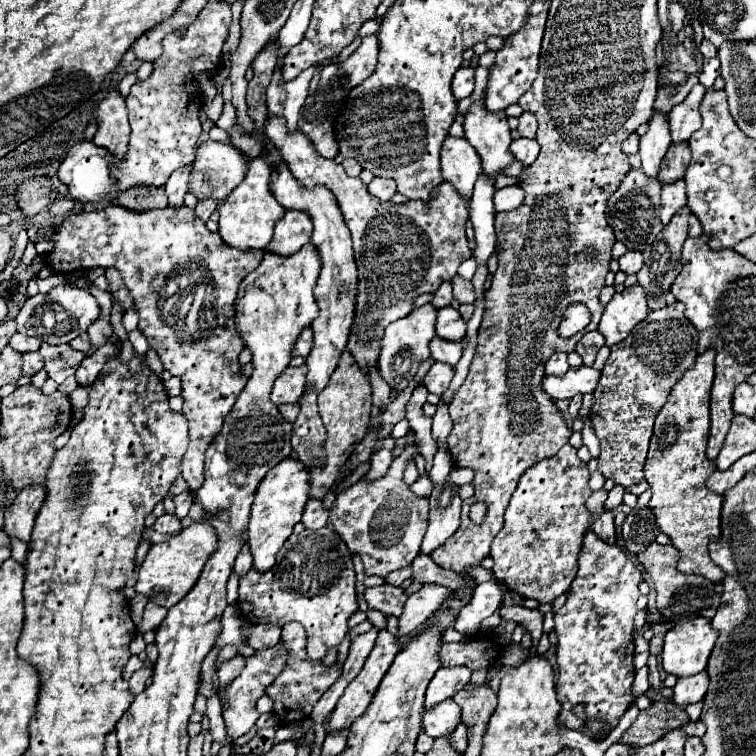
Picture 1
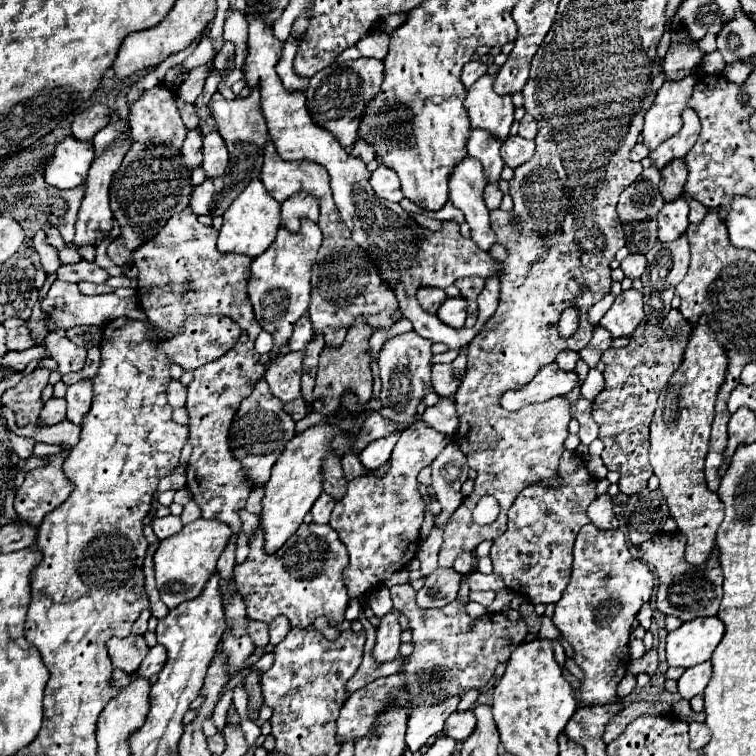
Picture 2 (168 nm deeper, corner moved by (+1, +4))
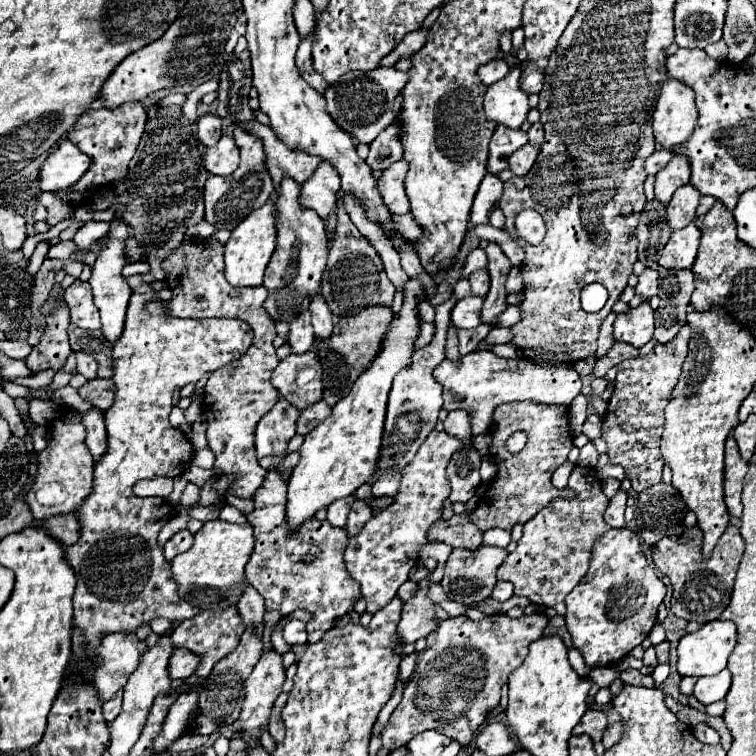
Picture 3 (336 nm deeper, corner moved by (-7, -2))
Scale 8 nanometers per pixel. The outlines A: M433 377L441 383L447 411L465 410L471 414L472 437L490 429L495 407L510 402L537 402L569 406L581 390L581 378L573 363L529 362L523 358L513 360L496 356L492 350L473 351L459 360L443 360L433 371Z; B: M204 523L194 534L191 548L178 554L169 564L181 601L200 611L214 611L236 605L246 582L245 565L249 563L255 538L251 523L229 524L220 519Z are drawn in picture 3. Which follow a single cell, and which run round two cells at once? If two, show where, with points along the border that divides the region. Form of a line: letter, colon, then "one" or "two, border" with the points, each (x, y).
A: one
B: one

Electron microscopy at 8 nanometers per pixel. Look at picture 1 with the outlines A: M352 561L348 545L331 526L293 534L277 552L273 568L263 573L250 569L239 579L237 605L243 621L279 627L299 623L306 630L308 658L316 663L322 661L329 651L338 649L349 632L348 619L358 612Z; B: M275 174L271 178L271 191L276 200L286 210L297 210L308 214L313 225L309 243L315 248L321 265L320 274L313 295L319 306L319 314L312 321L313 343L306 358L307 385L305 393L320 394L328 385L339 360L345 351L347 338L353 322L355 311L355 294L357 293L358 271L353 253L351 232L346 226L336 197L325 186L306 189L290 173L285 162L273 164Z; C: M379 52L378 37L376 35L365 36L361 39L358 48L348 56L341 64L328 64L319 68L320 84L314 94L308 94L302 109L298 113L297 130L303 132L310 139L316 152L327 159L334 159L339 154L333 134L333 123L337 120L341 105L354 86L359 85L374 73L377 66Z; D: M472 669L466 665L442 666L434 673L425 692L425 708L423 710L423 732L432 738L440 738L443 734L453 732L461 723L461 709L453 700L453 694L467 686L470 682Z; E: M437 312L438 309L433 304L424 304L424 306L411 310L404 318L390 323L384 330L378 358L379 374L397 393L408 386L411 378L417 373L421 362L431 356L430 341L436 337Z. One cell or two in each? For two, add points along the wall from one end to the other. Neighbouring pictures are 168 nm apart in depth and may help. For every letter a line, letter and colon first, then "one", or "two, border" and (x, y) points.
A: one
B: one
C: one
D: two, border (452, 699), (446, 698), (425, 708)
E: one

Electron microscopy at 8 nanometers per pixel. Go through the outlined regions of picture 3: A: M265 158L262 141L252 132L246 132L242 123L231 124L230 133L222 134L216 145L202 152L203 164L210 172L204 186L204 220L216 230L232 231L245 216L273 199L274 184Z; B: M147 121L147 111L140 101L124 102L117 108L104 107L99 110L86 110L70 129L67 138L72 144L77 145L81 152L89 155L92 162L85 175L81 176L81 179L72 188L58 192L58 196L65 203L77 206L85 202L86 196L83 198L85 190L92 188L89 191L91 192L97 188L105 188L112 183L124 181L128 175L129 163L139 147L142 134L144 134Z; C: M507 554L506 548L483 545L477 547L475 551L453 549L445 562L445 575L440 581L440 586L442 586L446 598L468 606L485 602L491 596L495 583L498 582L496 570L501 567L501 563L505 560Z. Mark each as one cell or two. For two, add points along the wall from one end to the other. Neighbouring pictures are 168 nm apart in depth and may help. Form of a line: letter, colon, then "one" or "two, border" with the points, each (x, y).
A: two, border (230, 132), (239, 151), (238, 165), (226, 176), (216, 174), (210, 176)
B: one
C: one

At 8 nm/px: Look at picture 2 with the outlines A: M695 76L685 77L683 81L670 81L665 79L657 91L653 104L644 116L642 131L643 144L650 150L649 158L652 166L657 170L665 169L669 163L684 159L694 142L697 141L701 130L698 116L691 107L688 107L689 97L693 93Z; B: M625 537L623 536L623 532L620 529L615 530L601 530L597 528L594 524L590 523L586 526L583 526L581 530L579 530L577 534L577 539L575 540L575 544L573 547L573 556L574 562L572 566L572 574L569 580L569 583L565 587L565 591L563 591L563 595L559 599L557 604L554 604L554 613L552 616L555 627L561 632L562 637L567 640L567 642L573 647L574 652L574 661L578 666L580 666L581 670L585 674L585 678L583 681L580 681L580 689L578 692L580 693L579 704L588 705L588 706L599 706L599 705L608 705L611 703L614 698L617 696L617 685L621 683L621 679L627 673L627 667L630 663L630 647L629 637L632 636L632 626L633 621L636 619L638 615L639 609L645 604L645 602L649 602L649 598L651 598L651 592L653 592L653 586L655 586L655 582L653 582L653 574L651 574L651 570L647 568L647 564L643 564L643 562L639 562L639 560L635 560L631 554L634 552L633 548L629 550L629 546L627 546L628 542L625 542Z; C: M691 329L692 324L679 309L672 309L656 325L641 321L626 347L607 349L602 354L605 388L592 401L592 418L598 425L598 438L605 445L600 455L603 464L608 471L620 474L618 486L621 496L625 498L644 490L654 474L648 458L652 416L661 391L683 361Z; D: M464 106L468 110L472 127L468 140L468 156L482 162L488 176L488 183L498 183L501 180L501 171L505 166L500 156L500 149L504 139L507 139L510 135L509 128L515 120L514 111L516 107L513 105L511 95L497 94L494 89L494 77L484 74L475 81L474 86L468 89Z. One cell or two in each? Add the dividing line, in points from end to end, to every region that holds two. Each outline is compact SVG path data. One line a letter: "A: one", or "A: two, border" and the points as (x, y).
A: two, border (688, 107), (681, 115), (682, 125), (680, 129), (650, 151)
B: one
C: one
D: two, border (472, 129), (485, 129), (490, 134), (503, 140)

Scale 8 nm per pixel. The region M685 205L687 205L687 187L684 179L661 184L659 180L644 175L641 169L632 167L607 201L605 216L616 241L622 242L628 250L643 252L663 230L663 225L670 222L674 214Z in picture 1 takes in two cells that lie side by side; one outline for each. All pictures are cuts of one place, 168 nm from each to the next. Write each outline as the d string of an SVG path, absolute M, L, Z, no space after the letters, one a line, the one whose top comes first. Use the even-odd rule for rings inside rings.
M632 167L620 181L618 189L607 201L605 208L606 221L614 232L616 241L619 240L628 250L643 252L657 238L663 230L659 218L659 203L661 203L661 183L657 179L650 179L641 169Z
M684 179L676 182L661 184L661 203L659 203L659 218L662 225L670 222L674 214L687 205L687 187Z

